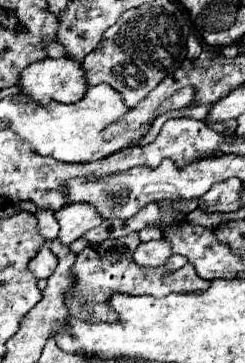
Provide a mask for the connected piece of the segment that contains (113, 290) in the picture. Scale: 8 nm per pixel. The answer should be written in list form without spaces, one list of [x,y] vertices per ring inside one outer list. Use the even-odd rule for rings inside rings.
[[[86,248],[84,252],[78,254],[74,266],[72,266],[72,274],[74,274],[74,290],[72,296],[68,298],[68,310],[70,316],[74,318],[88,318],[88,322],[118,322],[118,314],[108,306],[108,300],[112,298],[112,294],[148,294],[148,296],[168,296],[172,292],[200,292],[208,288],[210,280],[204,280],[196,274],[196,270],[186,264],[180,270],[174,272],[166,272],[164,268],[142,268],[138,266],[132,258],[130,260],[122,260],[122,262],[104,262],[104,258],[100,258],[100,254],[92,248]]]

